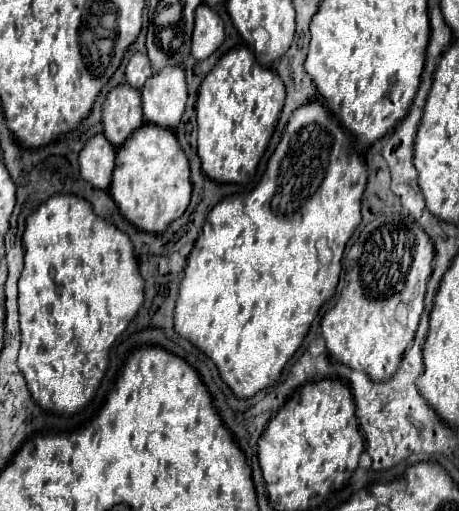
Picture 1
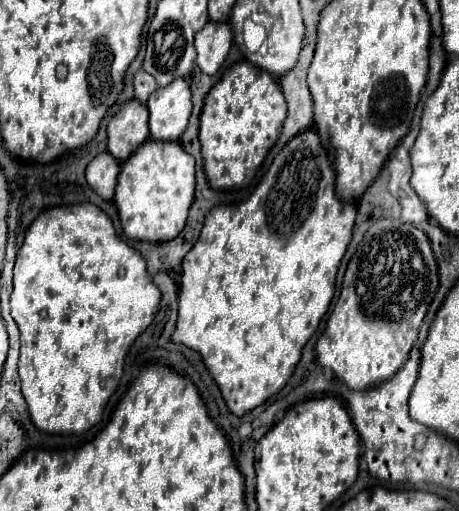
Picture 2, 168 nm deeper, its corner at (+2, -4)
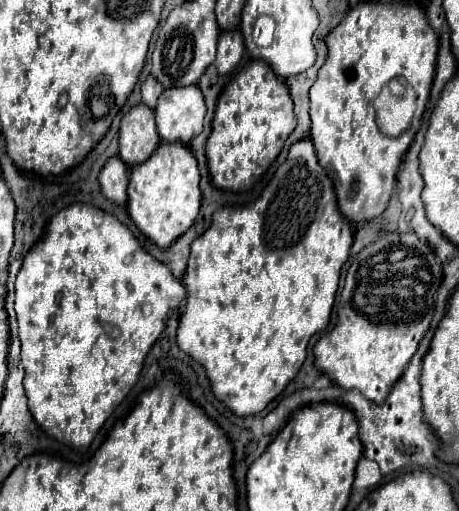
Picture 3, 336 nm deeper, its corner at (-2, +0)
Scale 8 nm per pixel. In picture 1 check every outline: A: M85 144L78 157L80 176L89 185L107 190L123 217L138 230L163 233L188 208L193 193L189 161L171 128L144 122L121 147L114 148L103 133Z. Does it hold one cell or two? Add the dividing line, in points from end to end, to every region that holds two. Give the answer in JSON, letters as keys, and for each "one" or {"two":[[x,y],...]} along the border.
{"A":{"two":[[117,148],[112,169],[107,189]]}}

